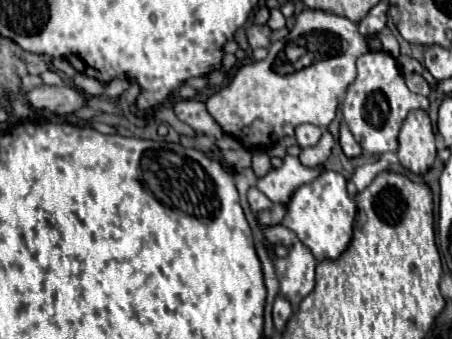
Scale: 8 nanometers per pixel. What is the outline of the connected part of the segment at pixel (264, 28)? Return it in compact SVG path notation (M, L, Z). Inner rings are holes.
M252 25L248 29L248 41L252 47L270 47L272 29L268 25Z

